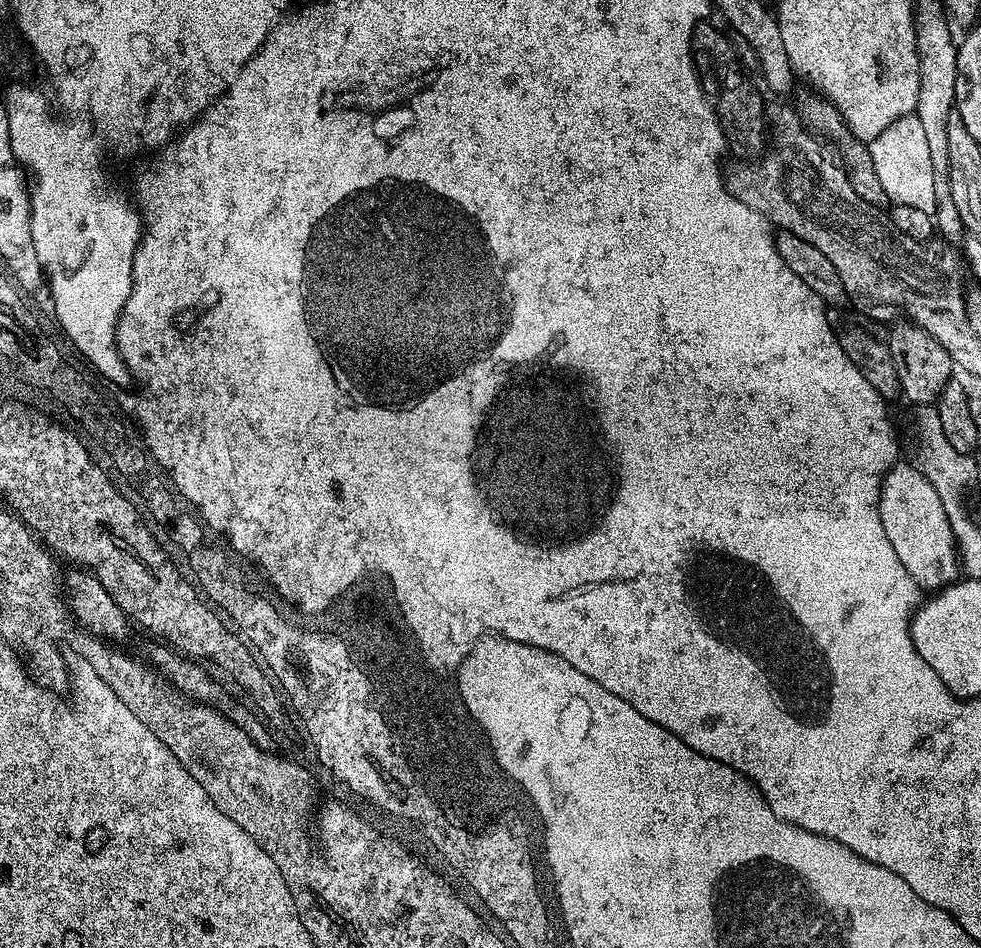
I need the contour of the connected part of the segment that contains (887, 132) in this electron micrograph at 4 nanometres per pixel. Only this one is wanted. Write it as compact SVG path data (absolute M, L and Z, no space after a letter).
M915 114L897 117L871 140L868 149L874 158L874 170L880 168L878 182L882 182L882 190L886 190L889 201L914 206L914 210L930 208L935 212L934 166L930 166L930 149L922 122L918 122Z

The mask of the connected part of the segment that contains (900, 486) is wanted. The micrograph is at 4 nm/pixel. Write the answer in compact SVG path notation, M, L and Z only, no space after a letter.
M897 463L896 467L885 475L884 488L880 492L880 517L882 524L886 526L886 538L890 538L890 546L894 546L894 554L898 554L902 566L906 566L906 574L914 578L921 590L943 590L948 585L957 583L962 565L950 518L946 518L946 509L942 507L942 498L938 498L938 490L930 486L927 478L911 463Z

